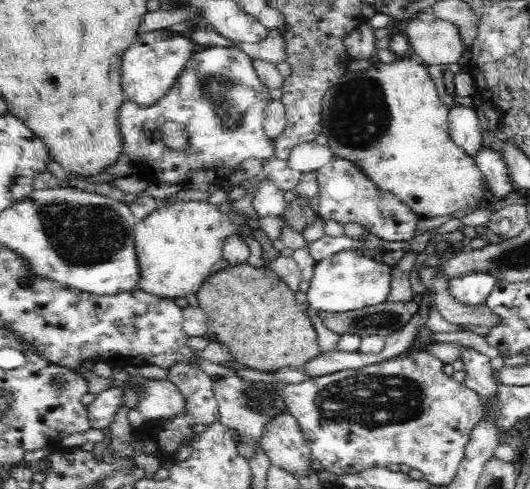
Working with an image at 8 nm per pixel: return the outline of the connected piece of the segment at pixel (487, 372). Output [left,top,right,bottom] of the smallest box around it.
[460,348,499,403]

